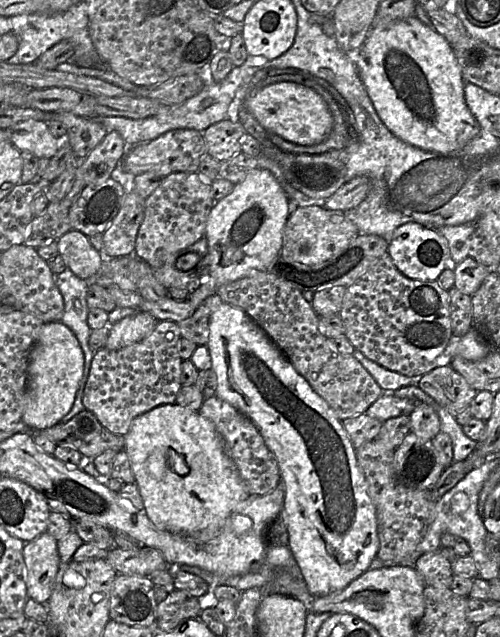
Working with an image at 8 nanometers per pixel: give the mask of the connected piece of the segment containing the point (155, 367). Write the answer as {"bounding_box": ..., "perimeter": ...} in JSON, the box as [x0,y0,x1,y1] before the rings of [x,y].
{"bounding_box":[82,320,182,435],"perimeter":[[[159,320],[154,330],[139,342],[118,350],[96,351],[86,381],[82,403],[110,432],[125,435],[132,420],[162,404],[176,403],[182,387],[182,359],[178,353],[179,324]]]}

